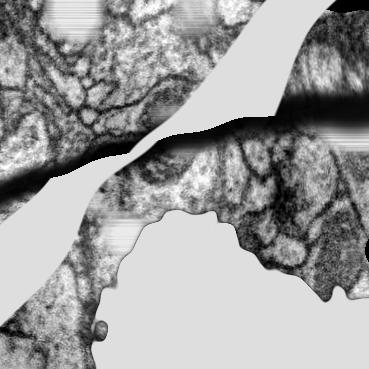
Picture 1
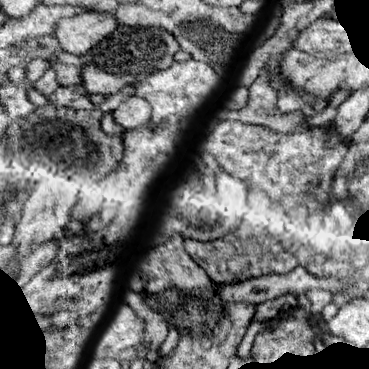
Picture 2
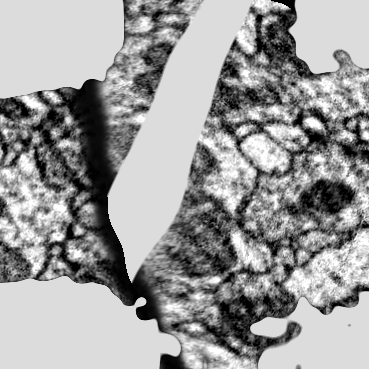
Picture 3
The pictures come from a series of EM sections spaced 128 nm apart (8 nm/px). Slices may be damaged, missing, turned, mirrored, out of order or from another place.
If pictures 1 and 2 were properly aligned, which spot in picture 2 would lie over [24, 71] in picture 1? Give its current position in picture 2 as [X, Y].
[327, 305]

